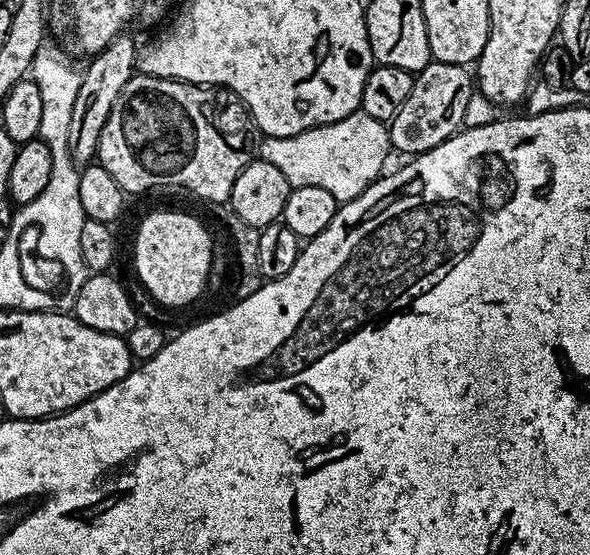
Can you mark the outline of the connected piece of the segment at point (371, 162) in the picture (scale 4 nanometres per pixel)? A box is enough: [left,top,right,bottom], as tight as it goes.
[259,109,391,204]

